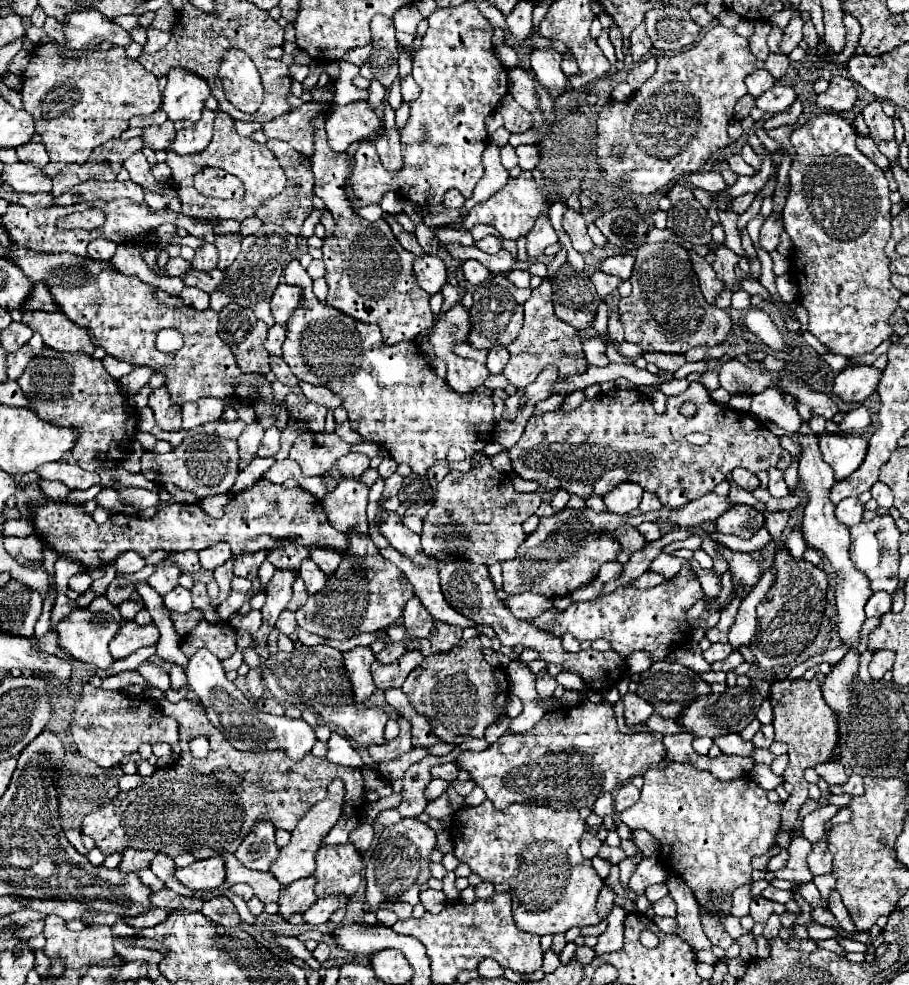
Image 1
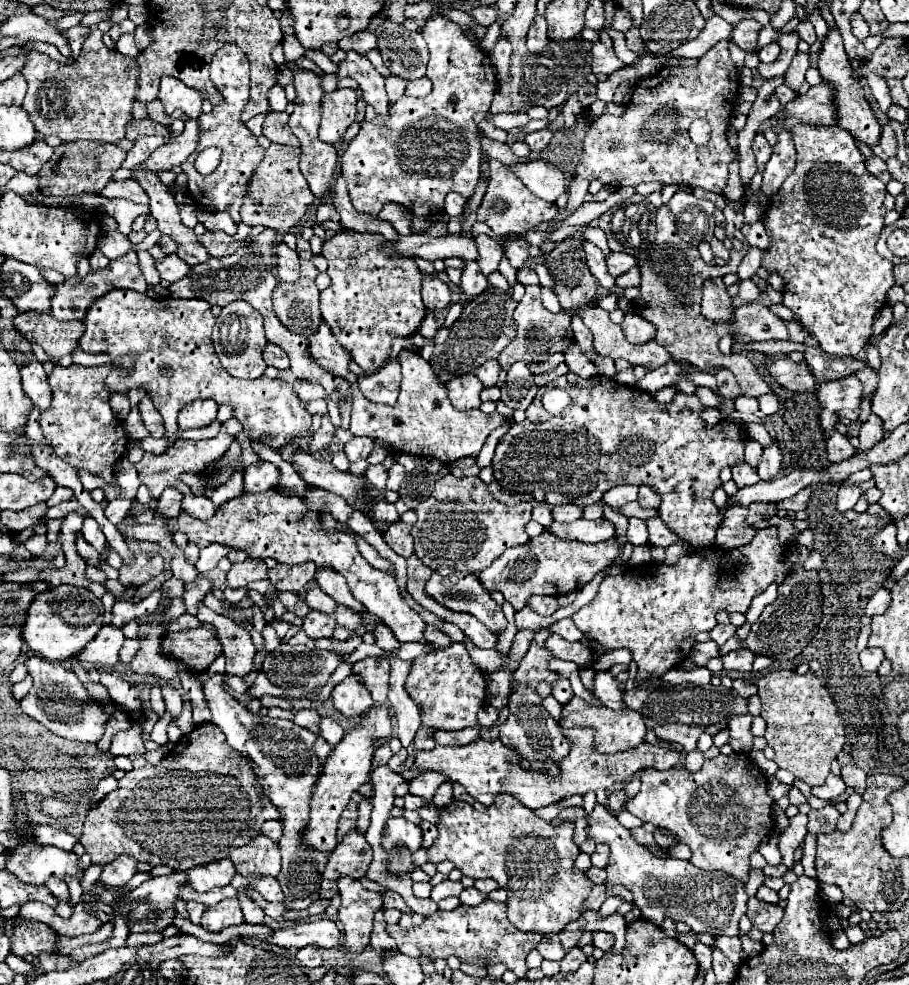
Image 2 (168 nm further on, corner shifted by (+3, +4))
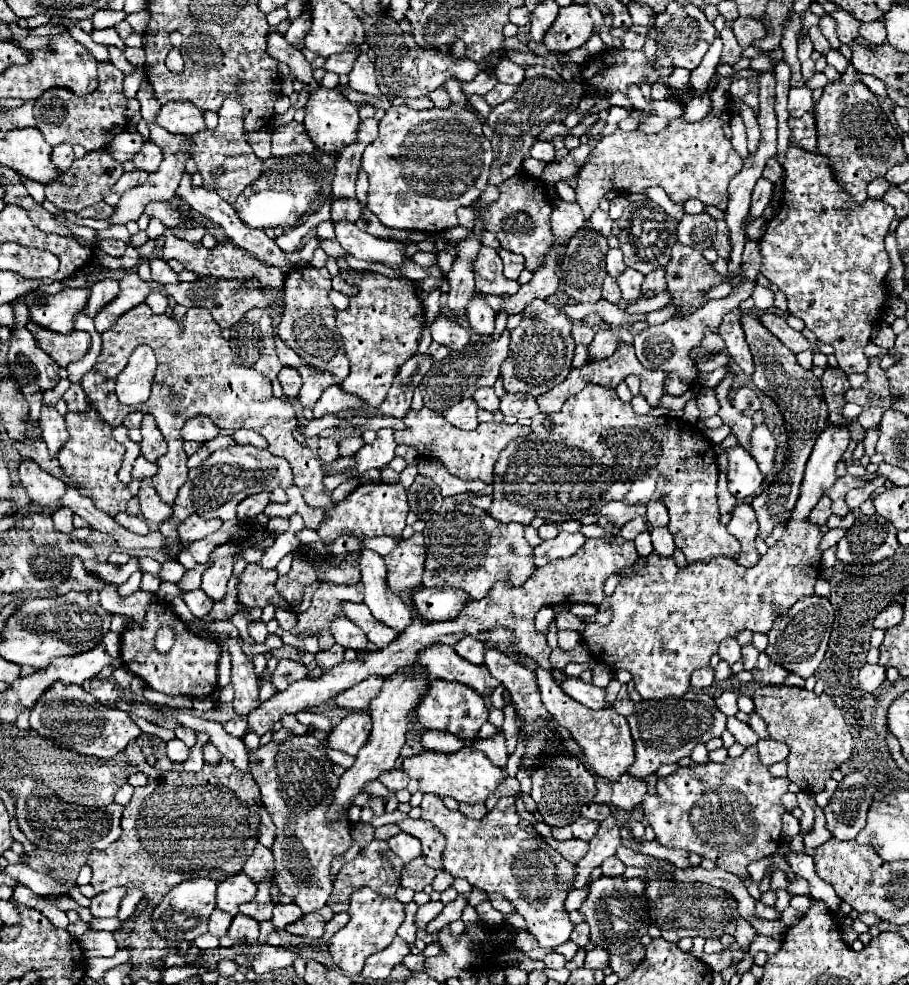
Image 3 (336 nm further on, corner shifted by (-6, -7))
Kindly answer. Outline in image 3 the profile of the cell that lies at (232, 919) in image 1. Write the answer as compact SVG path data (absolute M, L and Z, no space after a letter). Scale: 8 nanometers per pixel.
M237 914L227 930L227 934L219 940L221 946L233 946L233 944L253 944L259 938L259 922L251 916Z

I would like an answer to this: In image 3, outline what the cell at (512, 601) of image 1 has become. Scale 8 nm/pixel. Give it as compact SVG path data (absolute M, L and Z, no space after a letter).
M559 612L557 616L555 616L555 626L557 626L557 630L577 630L579 628L579 624L581 624L581 620L575 616L575 614L571 614L571 612Z

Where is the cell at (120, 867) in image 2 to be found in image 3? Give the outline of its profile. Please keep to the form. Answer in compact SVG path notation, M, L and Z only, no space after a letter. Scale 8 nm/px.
M115 886L115 888L107 890L107 892L97 894L91 900L91 908L89 908L93 918L115 918L125 892L127 892L127 886Z

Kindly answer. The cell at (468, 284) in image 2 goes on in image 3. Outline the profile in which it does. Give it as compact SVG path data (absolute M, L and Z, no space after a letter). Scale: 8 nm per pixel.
M475 294L467 306L467 318L477 334L493 334L495 310L487 304L483 294Z

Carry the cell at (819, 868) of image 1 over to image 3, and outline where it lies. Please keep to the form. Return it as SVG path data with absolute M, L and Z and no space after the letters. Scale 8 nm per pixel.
M815 806L815 824L811 828L811 832L805 834L805 846L807 848L815 848L815 846L821 846L825 844L827 840L831 840L833 834L827 830L827 822L825 822L825 814L821 808Z

